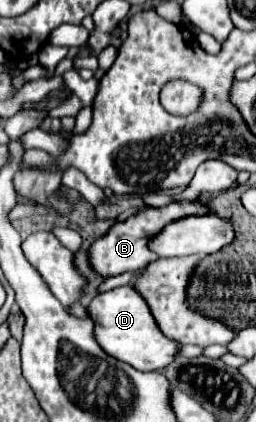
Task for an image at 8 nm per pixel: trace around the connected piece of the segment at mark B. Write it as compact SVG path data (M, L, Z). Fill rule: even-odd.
M181 200L181 202L171 202L167 206L161 206L161 208L145 208L133 216L129 216L125 222L119 222L119 224L113 224L111 230L97 238L93 244L91 244L91 264L93 268L109 278L109 276L117 276L117 274L123 274L123 272L141 272L145 270L151 262L155 262L159 256L155 252L149 250L147 242L167 224L179 220L179 218L185 218L185 216L203 216L207 214L209 208L205 202L187 202L187 200Z

